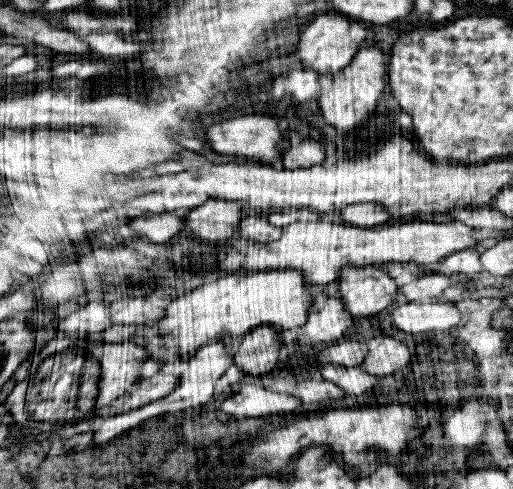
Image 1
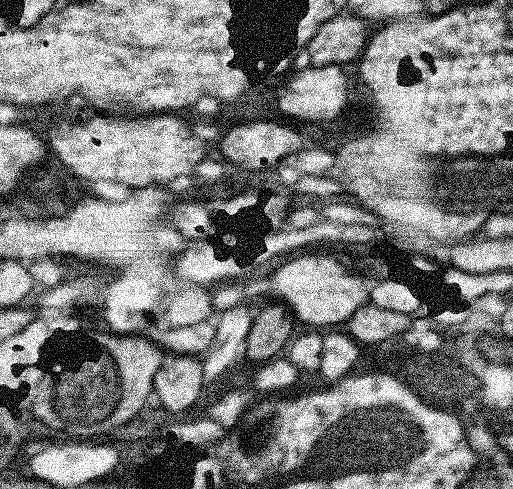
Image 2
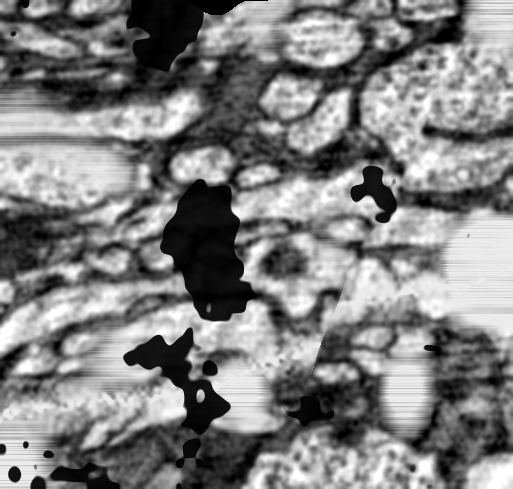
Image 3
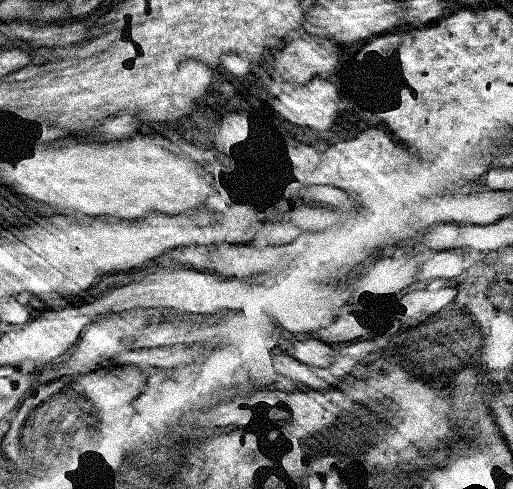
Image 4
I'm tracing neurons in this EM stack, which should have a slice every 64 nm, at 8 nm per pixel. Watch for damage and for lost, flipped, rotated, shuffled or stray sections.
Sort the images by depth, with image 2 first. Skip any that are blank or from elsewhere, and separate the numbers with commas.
2, 4, 1, 3

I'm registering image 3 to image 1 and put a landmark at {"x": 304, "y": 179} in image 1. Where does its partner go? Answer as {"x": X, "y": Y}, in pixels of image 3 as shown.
{"x": 265, "y": 195}

